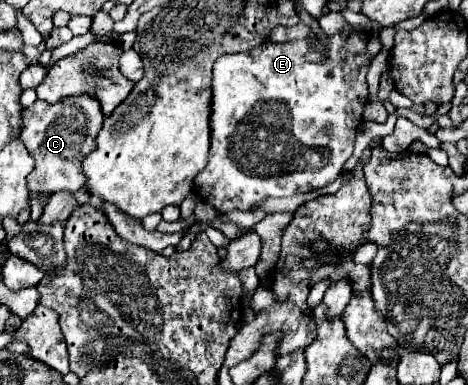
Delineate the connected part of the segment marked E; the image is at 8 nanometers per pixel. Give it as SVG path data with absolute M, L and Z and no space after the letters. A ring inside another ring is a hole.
M345 25L339 32L328 36L329 44L325 59L319 63L313 63L305 60L306 52L311 50L312 40L308 37L303 41L291 41L291 43L267 43L267 45L259 45L247 53L235 53L235 55L223 55L215 61L213 65L213 113L211 113L211 151L209 151L209 163L203 169L203 173L199 173L195 177L195 191L203 201L209 201L215 205L215 209L219 213L227 213L231 209L239 209L239 211L257 211L267 199L271 197L287 197L293 193L307 193L307 191L317 191L327 187L331 181L337 179L337 175L341 173L343 163L351 157L353 153L353 145L355 145L355 135L357 135L357 127L361 123L361 115L363 115L363 107L369 99L367 95L367 81L365 75L369 71L369 57L367 57L367 41L369 41L369 33L367 29L363 29L361 25ZM309 149L317 151L319 157L309 157Z

